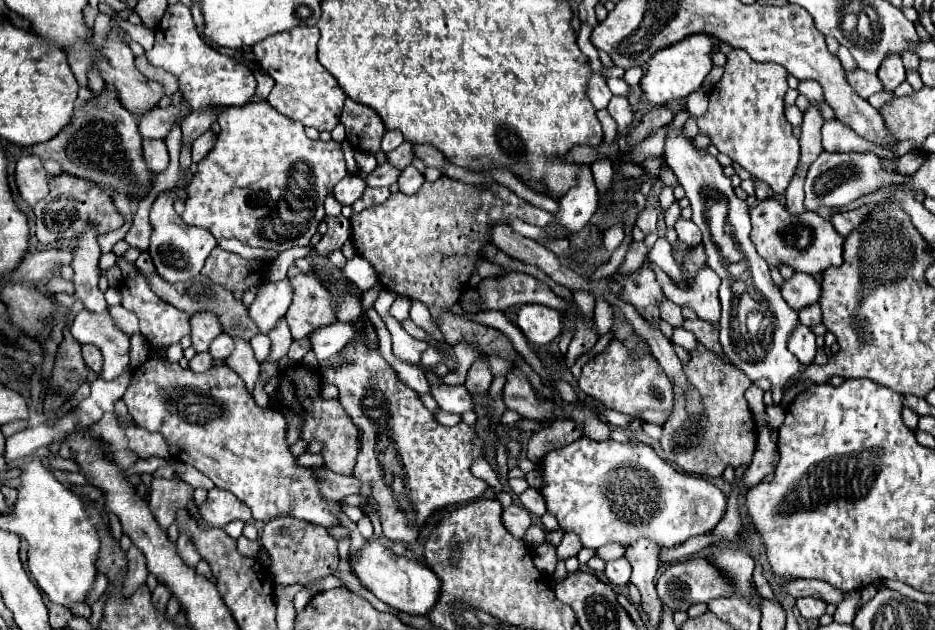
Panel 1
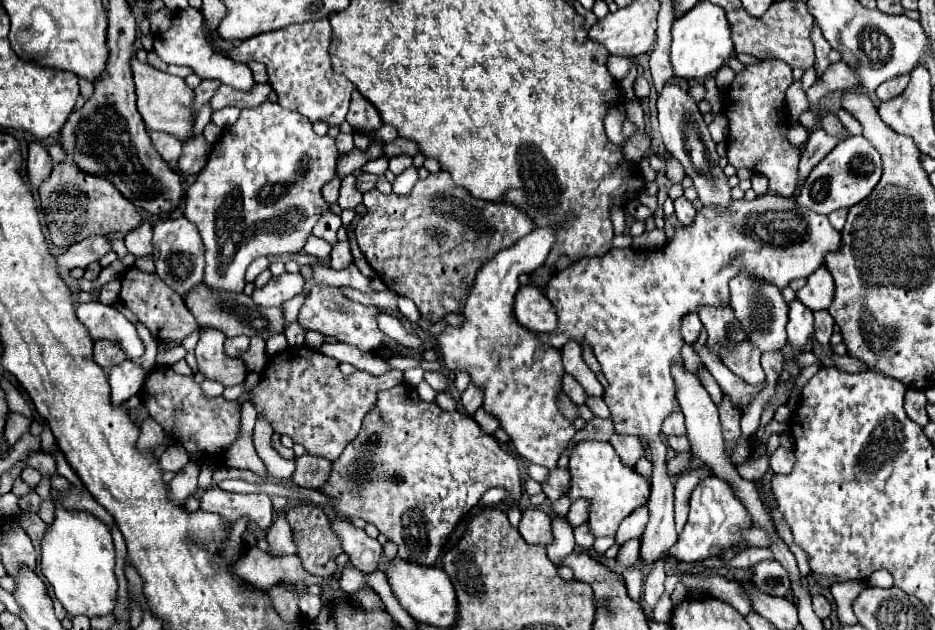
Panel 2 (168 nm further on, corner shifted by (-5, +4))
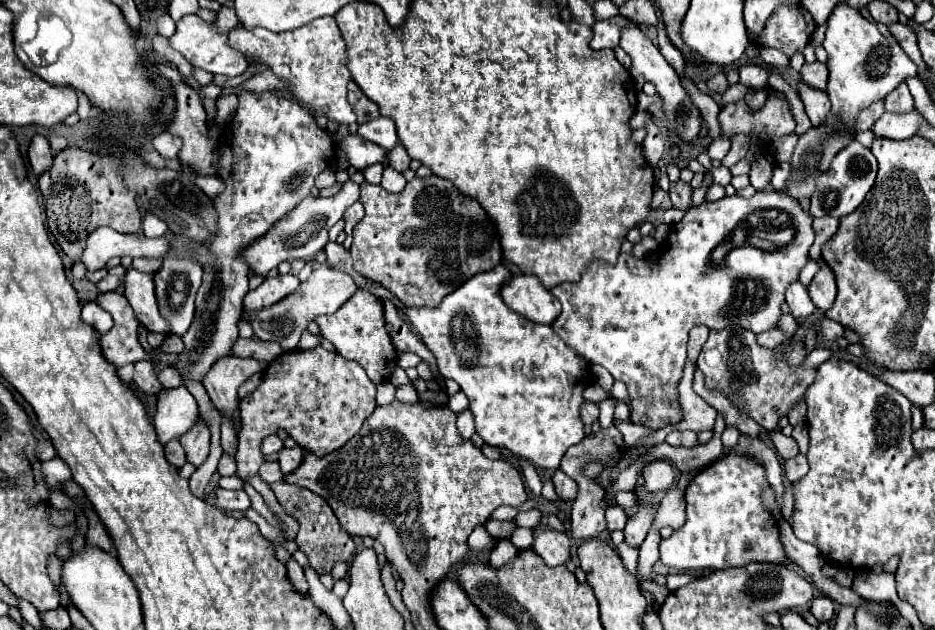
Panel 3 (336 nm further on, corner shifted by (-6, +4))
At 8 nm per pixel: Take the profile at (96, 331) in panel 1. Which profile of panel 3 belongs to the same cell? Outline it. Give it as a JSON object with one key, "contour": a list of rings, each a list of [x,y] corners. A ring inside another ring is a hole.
{"contour":[[[87,302],[87,304],[83,304],[81,320],[87,322],[89,326],[93,326],[99,334],[107,334],[107,332],[113,328],[111,314],[107,314],[97,302]]]}

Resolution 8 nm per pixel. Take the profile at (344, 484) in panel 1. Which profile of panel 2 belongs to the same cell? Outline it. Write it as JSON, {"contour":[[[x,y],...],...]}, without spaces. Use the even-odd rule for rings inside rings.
{"contour":[[[310,454],[298,456],[292,480],[294,480],[294,484],[298,484],[302,488],[318,490],[326,482],[330,466],[332,466],[332,462],[322,460],[320,456],[310,456]]]}

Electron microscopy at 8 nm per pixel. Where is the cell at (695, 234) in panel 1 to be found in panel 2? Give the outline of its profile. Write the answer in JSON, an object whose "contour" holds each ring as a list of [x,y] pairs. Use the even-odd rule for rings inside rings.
{"contour":[[[684,196],[676,198],[674,200],[674,208],[676,208],[676,216],[682,224],[692,224],[694,222],[694,216],[696,216],[696,210],[692,206],[692,202],[688,202]]]}

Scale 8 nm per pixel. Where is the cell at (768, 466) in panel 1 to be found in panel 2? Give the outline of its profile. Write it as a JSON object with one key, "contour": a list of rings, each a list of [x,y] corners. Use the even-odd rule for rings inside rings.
{"contour":[[[782,446],[770,456],[770,466],[776,474],[790,474],[794,462],[796,462],[794,450],[788,450],[788,448],[782,448]]]}

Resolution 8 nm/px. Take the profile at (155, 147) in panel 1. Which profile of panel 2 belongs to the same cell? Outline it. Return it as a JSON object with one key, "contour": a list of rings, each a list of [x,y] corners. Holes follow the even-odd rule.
{"contour":[[[150,132],[152,144],[156,148],[156,152],[168,162],[168,164],[176,164],[176,160],[180,158],[182,152],[182,142],[174,140],[174,136],[164,134],[164,132]]]}

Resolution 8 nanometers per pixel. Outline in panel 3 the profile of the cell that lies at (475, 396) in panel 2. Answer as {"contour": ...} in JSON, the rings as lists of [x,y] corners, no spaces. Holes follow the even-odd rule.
{"contour":[[[469,408],[463,410],[463,412],[459,412],[459,416],[457,416],[457,428],[459,428],[459,434],[463,438],[469,440],[473,436],[473,432],[475,432],[475,420],[473,420]]]}

